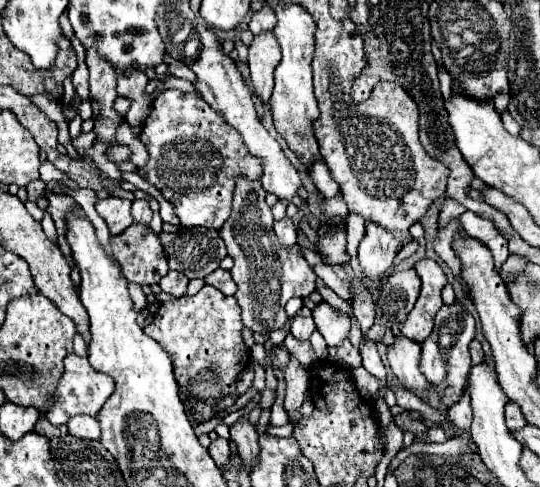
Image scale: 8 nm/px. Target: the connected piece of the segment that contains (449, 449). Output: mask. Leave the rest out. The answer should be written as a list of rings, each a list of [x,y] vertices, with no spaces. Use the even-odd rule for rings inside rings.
[[[450,438],[450,440],[446,440],[444,444],[418,444],[418,442],[414,442],[412,446],[402,448],[402,450],[398,452],[398,456],[392,460],[390,468],[392,468],[392,470],[396,470],[396,468],[398,468],[398,464],[400,464],[400,462],[404,462],[404,458],[406,458],[406,456],[410,456],[410,454],[460,456],[460,454],[464,454],[464,452],[472,452],[472,450],[476,450],[476,446],[470,446],[470,442],[468,442],[468,440],[462,440],[462,438]]]

